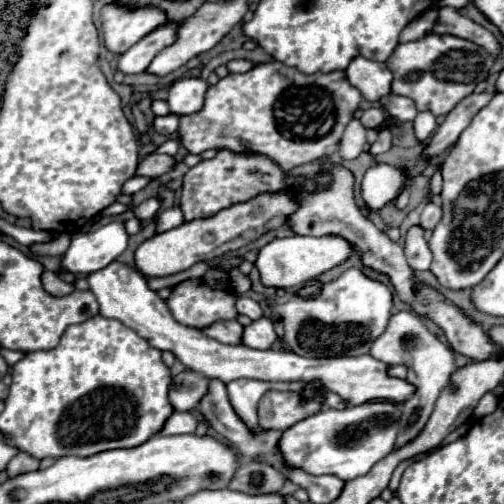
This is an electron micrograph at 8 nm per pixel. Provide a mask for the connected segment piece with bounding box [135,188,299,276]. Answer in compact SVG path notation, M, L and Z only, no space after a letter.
M295 188L265 192L261 196L255 196L253 200L233 204L209 218L191 220L177 228L171 228L169 232L155 234L153 238L149 238L137 248L135 264L145 276L171 276L171 274L183 272L197 262L209 262L213 258L239 250L241 246L251 244L265 232L281 228L283 224L287 224L289 216L297 210L297 204L299 202L297 202Z

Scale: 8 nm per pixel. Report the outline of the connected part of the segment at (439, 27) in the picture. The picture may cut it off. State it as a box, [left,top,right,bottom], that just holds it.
[431,6,497,54]

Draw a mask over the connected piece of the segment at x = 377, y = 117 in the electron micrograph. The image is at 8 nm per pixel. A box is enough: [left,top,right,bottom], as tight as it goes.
[361,108,385,128]

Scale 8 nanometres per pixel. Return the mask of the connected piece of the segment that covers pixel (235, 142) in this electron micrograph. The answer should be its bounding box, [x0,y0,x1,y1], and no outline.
[177,62,361,172]

